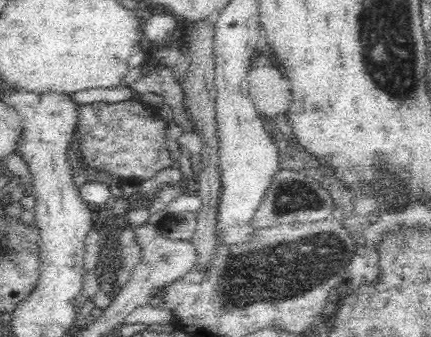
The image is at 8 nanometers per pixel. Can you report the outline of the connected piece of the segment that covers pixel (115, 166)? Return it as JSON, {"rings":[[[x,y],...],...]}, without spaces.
{"rings":[[[138,98],[111,104],[104,100],[80,107],[77,141],[83,164],[137,184],[155,178],[161,170],[177,168],[177,156],[169,154],[165,144],[165,122],[155,120],[153,114],[157,114],[157,107],[143,108]]]}

